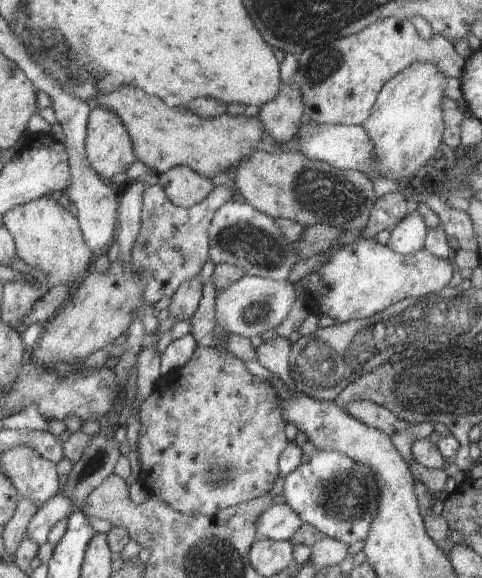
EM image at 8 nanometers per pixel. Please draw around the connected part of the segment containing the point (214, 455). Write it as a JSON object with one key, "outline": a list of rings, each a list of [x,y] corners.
{"outline":[[[199,344],[184,367],[179,367],[173,373],[160,377],[153,387],[153,392],[143,401],[141,409],[139,409],[140,432],[138,433],[138,445],[135,449],[139,451],[141,471],[143,473],[155,473],[157,471],[159,479],[167,481],[167,500],[165,503],[181,514],[214,515],[223,509],[269,494],[275,481],[278,479],[279,459],[283,451],[290,445],[285,434],[287,422],[282,419],[282,414],[278,407],[279,397],[277,397],[273,386],[269,385],[267,381],[262,381],[259,377],[249,373],[244,363],[243,360],[237,359],[231,352],[214,350],[208,347],[207,344]]]}

